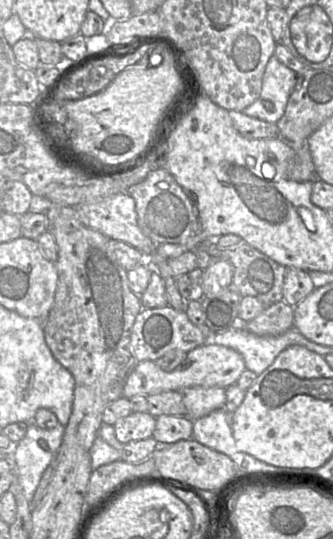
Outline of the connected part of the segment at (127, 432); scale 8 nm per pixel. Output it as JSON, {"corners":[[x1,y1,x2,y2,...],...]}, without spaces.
{"corners":[[132,412,114,425,116,438,124,445,152,437,155,427,156,417,149,412]]}

